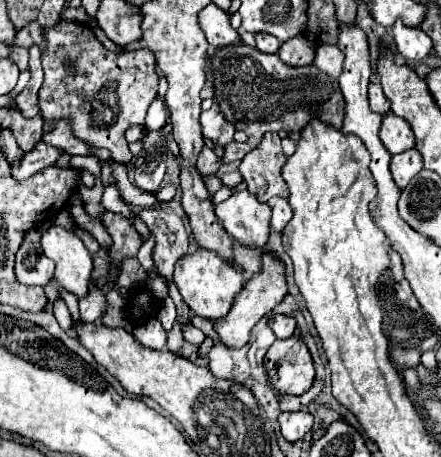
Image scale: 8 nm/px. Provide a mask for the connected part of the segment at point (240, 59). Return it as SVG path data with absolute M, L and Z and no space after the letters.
M244 42L216 48L208 60L220 112L236 126L236 130L244 130L248 136L244 144L226 148L226 158L242 158L260 144L266 132L300 132L310 122L310 118L316 116L338 130L342 128L344 98L338 88L338 80L328 78L318 68L286 66L276 54L262 54L256 48L244 46Z

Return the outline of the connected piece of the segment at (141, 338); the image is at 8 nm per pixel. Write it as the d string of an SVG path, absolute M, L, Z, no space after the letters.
M146 320L144 324L136 326L134 328L134 336L140 344L148 346L148 348L154 348L154 350L162 350L166 346L166 330L162 328L160 320Z

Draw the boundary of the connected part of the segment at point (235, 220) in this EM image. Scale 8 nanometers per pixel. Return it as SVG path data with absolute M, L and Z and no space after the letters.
M248 190L234 192L216 206L224 230L244 246L264 246L270 232L270 206L258 202Z

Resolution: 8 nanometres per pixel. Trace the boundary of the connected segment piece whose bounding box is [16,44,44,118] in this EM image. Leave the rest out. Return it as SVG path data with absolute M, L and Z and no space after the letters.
M36 44L30 46L30 72L32 72L32 78L30 78L28 86L16 98L16 106L22 110L22 114L26 118L32 118L32 116L40 114L38 90L42 86L44 72L42 72L42 64L40 64L40 48Z

